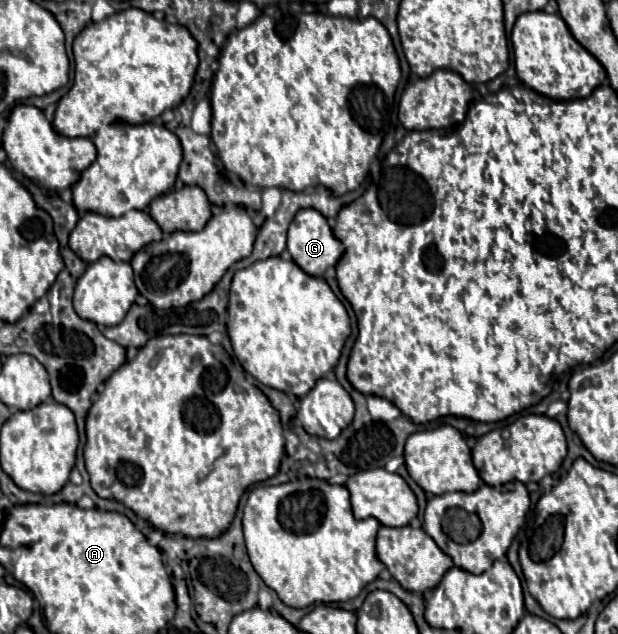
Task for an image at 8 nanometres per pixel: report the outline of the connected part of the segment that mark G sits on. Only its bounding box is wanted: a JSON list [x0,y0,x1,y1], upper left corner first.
[288,210,344,278]

